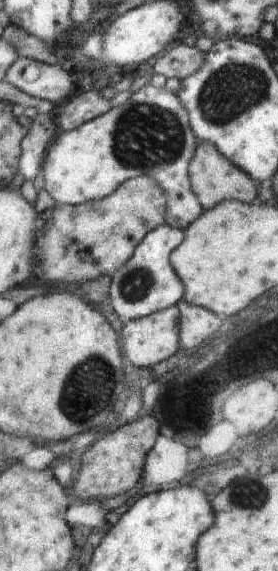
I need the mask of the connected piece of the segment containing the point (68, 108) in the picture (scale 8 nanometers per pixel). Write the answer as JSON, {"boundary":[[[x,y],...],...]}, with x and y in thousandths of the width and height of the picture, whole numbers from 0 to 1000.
{"boundary":[[[306,161],[291,168],[252,172],[205,196],[205,224],[212,229],[263,228],[284,219],[378,200],[396,189],[399,175],[378,175],[349,161]]]}

